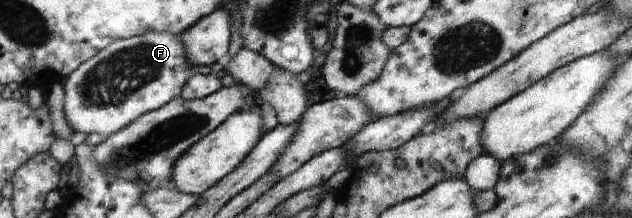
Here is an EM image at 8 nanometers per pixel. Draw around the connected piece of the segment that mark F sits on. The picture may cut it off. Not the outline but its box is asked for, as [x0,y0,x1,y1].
[62,31,192,135]

